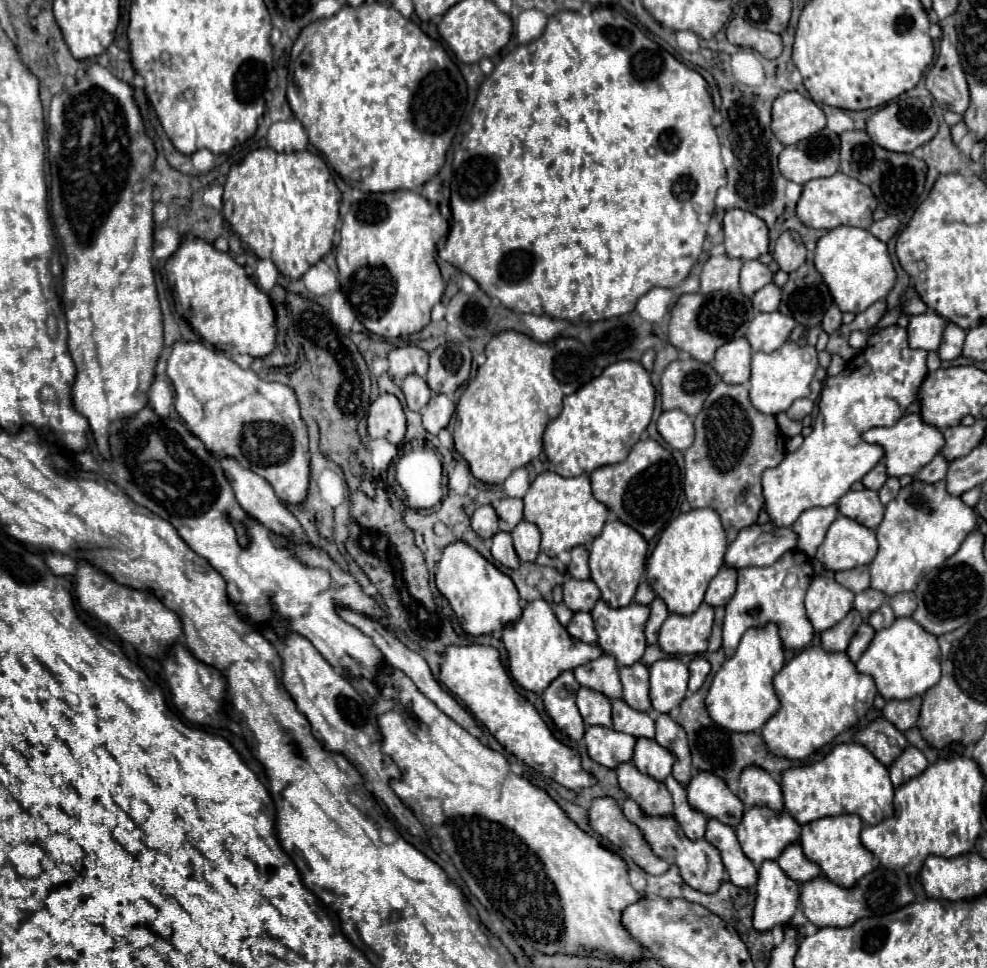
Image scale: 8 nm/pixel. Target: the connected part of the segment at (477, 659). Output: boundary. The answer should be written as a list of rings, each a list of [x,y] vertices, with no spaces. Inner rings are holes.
[[[449,645],[445,651],[445,663],[441,665],[439,679],[507,751],[525,761],[529,767],[543,773],[545,777],[551,777],[567,789],[585,789],[595,785],[595,777],[591,777],[591,773],[583,769],[579,753],[561,743],[543,721],[539,711],[533,707],[533,703],[529,703],[515,689],[495,647]]]

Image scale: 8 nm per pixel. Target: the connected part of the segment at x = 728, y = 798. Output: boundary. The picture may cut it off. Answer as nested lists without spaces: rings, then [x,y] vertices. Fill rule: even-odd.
[[[697,771],[687,785],[687,793],[689,803],[707,817],[715,817],[733,827],[743,817],[743,803],[721,777],[715,777],[715,773]]]

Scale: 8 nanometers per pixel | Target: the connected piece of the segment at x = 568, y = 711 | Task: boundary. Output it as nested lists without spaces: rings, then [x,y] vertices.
[[[573,671],[561,673],[543,693],[545,709],[553,723],[571,739],[579,741],[585,733],[583,717],[579,717],[579,709],[575,705],[575,693],[579,691],[579,683],[575,681]]]

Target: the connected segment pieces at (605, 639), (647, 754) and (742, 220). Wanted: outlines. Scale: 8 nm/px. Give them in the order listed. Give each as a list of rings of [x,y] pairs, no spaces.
[[[599,599],[591,611],[593,621],[595,621],[595,629],[599,635],[599,645],[603,647],[603,651],[607,655],[613,655],[617,659],[617,663],[621,665],[633,665],[637,663],[647,647],[647,639],[643,637],[643,625],[647,623],[647,613],[649,607],[647,605],[639,605],[639,603],[629,603],[627,607],[619,607],[613,609],[609,607],[603,599]]]
[[[637,739],[633,763],[641,773],[647,773],[657,781],[665,781],[665,777],[671,773],[673,761],[673,755],[667,753],[667,749],[663,749],[655,739]]]
[[[729,209],[722,221],[725,251],[729,257],[757,259],[769,249],[769,229],[761,217],[743,209]]]

